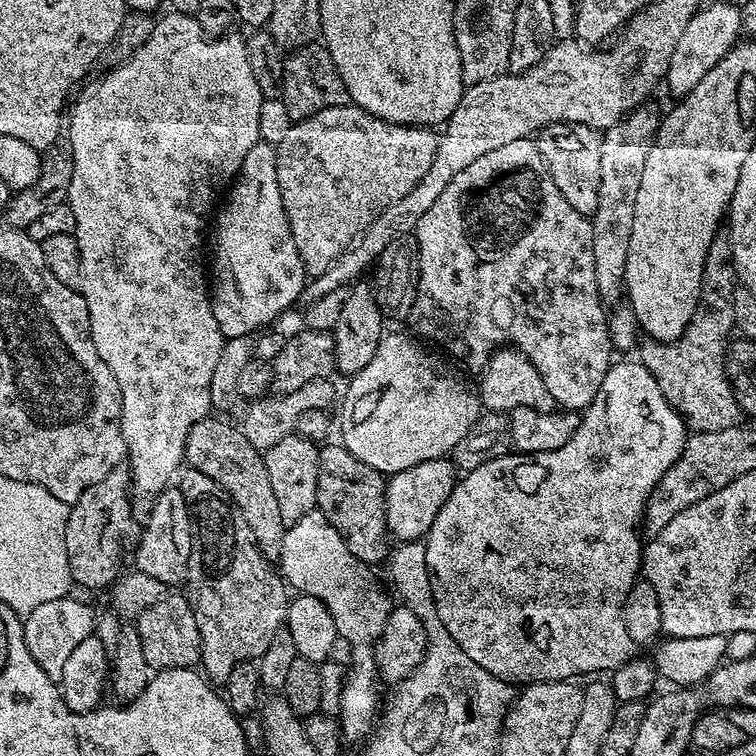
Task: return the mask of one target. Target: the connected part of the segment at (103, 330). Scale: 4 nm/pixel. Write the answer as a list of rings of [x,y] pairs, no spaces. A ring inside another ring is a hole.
[[[176,14],[171,15],[156,20],[154,34],[146,38],[146,42],[130,59],[114,69],[105,71],[104,77],[97,84],[85,83],[75,93],[76,101],[74,96],[66,116],[66,138],[74,150],[74,178],[70,178],[66,203],[74,210],[74,235],[78,242],[78,250],[82,254],[82,295],[90,314],[92,338],[99,347],[102,362],[110,366],[114,378],[118,379],[118,388],[122,390],[120,425],[126,449],[126,464],[130,469],[130,492],[137,501],[140,499],[145,502],[159,496],[173,483],[174,477],[185,463],[184,447],[190,428],[198,421],[208,418],[213,411],[210,384],[226,337],[220,333],[218,318],[214,318],[212,313],[210,284],[206,279],[206,256],[205,253],[204,256],[200,253],[204,248],[204,236],[200,231],[204,228],[204,219],[213,215],[222,193],[236,179],[236,174],[242,166],[242,158],[246,158],[250,146],[262,139],[260,111],[266,105],[265,96],[260,92],[254,73],[250,70],[250,62],[247,61],[247,46],[243,35],[225,34],[215,38],[205,36],[204,31],[198,27],[189,24],[188,28],[187,22],[184,21],[187,19]]]

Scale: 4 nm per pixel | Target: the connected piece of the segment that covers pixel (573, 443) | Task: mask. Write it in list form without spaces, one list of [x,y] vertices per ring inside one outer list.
[[[635,359],[632,360],[626,361],[625,364],[613,363],[608,369],[594,402],[590,402],[587,408],[583,409],[578,430],[574,438],[566,442],[566,446],[558,446],[558,450],[549,452],[521,452],[511,454],[512,456],[501,454],[482,462],[476,469],[465,471],[457,479],[454,490],[450,498],[446,498],[442,510],[438,510],[438,518],[434,518],[434,526],[430,526],[424,540],[426,566],[432,579],[432,593],[438,618],[442,618],[442,626],[450,630],[450,638],[454,638],[454,642],[458,642],[458,646],[462,646],[464,653],[473,662],[478,662],[482,670],[490,670],[490,674],[508,681],[513,686],[527,686],[540,680],[571,681],[573,678],[580,678],[576,676],[608,674],[633,655],[632,639],[630,634],[624,632],[624,603],[626,594],[630,594],[630,586],[636,584],[642,572],[640,527],[644,507],[650,498],[652,487],[682,454],[686,425],[684,419],[672,409],[670,402],[666,402],[662,390],[658,390],[658,382],[654,382],[650,370],[646,370],[646,366]]]

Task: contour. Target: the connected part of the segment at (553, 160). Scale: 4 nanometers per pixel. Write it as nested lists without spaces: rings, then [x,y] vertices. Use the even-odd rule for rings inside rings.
[[[558,122],[550,124],[535,133],[538,154],[546,162],[546,170],[550,178],[554,178],[554,186],[558,186],[562,198],[578,210],[578,214],[591,217],[598,210],[598,186],[601,169],[601,133],[590,126]]]

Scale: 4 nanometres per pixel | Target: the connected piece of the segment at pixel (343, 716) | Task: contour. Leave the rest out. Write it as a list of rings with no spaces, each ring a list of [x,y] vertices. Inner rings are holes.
[[[318,510],[306,514],[306,518],[298,518],[296,524],[287,525],[281,538],[278,568],[283,579],[293,589],[296,587],[297,593],[313,596],[323,602],[326,610],[330,610],[337,637],[352,647],[352,665],[349,663],[346,668],[344,686],[339,696],[338,719],[345,741],[367,741],[374,731],[378,709],[382,704],[382,696],[380,700],[376,693],[376,641],[386,626],[386,618],[392,613],[393,601],[388,601],[388,592],[372,573],[375,571],[350,554],[338,530],[334,530],[334,526],[330,526]]]

